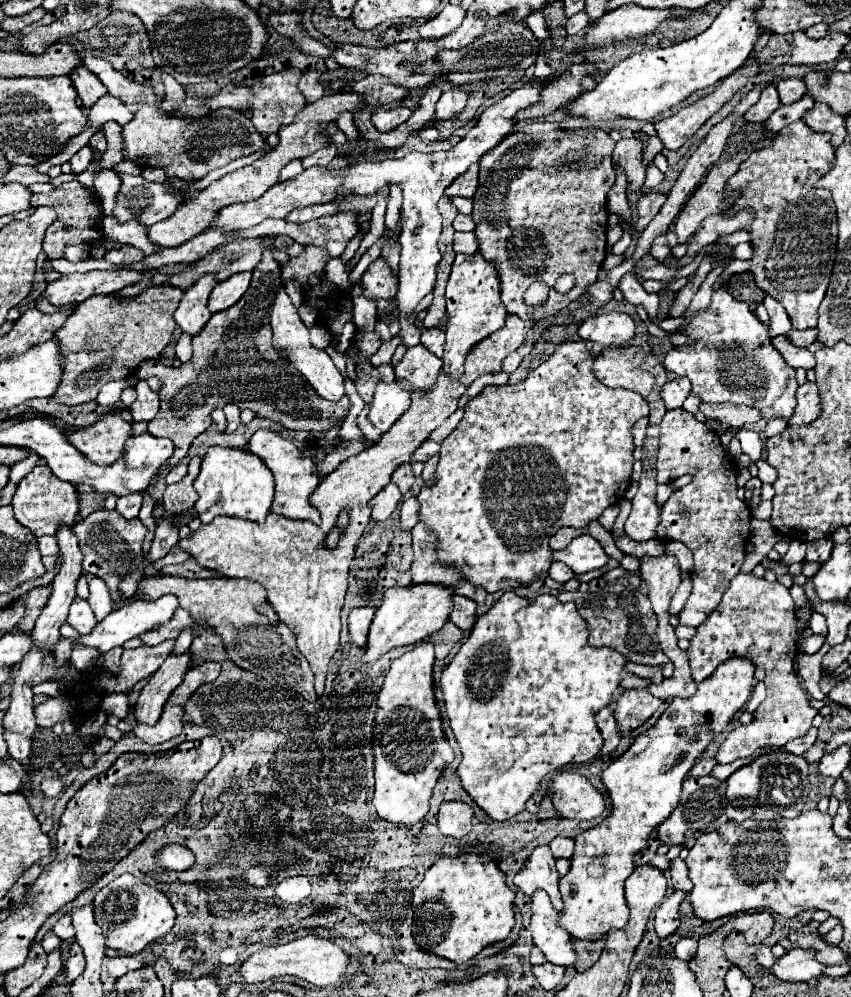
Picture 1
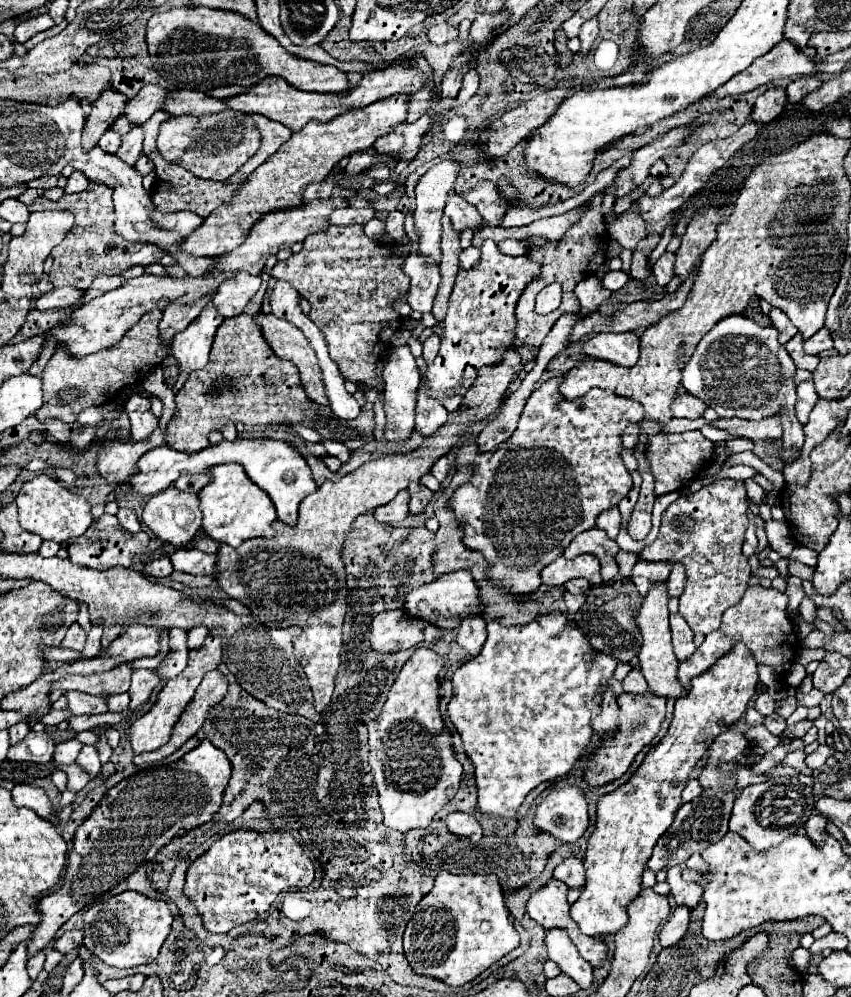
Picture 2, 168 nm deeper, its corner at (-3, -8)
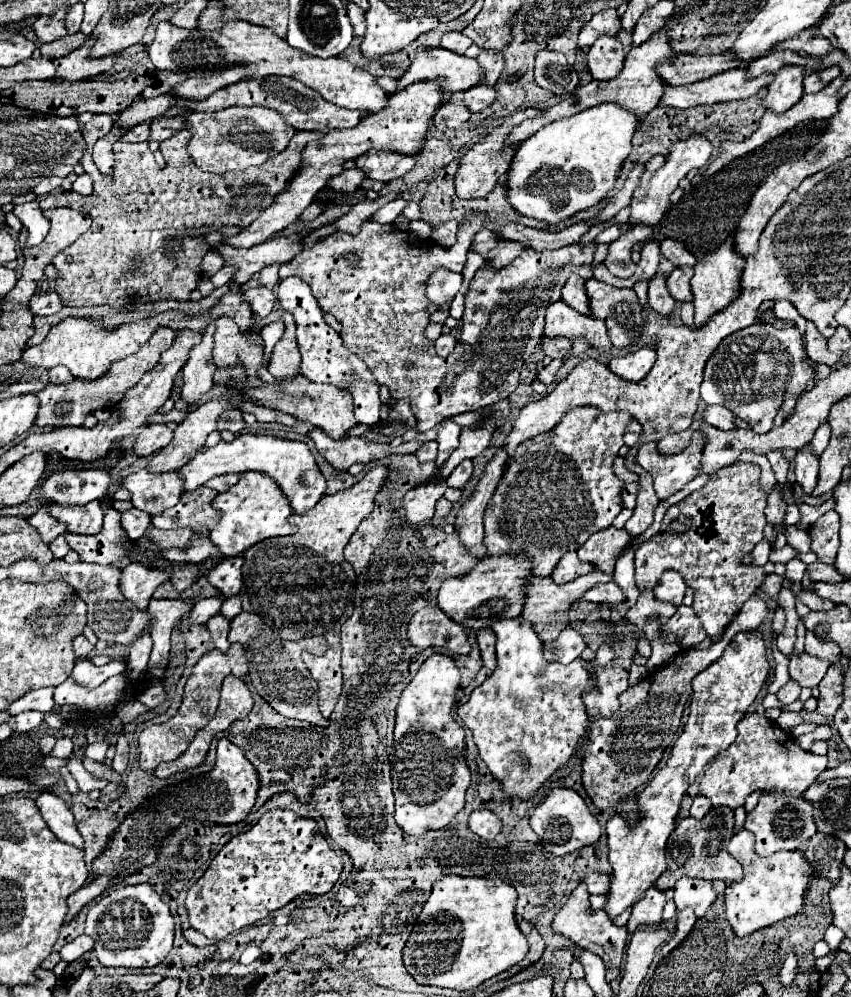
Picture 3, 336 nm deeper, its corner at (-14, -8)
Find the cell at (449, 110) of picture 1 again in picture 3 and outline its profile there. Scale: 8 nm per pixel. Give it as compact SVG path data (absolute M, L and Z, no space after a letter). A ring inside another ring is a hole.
M482 49L478 55L478 61L482 63L482 69L486 69L486 85L494 85L500 77L500 71L504 69L504 57L502 51L492 51L492 49Z

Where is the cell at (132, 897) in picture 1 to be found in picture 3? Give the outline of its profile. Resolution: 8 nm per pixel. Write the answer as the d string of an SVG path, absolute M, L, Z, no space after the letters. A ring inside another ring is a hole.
M138 883L102 895L88 909L86 933L94 937L94 951L106 967L156 967L172 949L174 917L150 883Z

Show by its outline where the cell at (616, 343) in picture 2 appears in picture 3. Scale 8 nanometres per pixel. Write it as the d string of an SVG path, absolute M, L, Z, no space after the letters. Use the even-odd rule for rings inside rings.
M640 347L626 357L614 357L610 361L610 371L626 381L642 381L656 361L656 353L652 347Z

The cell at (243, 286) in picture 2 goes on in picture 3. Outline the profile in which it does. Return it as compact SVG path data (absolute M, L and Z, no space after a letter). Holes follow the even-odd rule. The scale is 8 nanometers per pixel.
M256 287L254 291L246 291L242 299L250 305L252 313L258 319L266 319L274 311L274 303L276 303L274 291L266 289L266 287Z

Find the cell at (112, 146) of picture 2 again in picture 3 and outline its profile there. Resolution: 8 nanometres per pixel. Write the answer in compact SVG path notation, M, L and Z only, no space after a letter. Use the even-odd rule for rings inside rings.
M142 123L142 125L126 131L122 141L148 141L148 135L150 135L150 123Z

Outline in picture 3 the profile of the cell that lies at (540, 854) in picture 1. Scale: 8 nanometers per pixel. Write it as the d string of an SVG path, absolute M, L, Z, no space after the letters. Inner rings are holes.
M580 883L568 897L566 905L560 909L560 913L554 917L552 921L552 927L556 933L572 939L578 947L582 949L588 949L592 951L594 955L598 955L604 965L606 965L606 981L614 981L620 973L620 963L622 963L622 955L624 955L624 947L626 947L626 937L628 937L628 931L626 927L618 927L610 921L610 917L606 917L604 911L594 911L590 907L590 901L588 901L590 893L586 891L586 885Z

